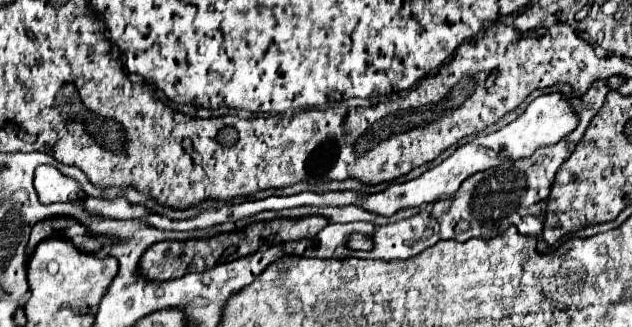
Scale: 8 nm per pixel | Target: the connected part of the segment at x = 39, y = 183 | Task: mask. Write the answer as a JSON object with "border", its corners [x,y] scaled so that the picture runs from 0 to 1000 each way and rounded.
{"border":[[[68,505],[55,517],[55,584],[62,596],[62,615],[71,627],[90,621],[90,517],[71,505],[71,535],[68,535]]]}

